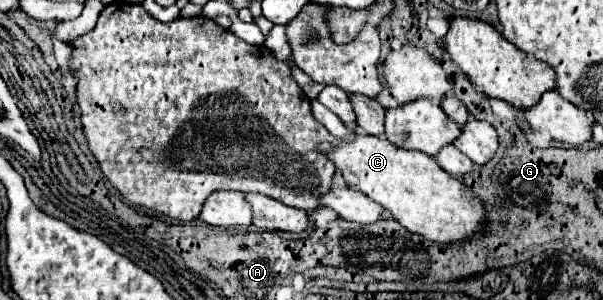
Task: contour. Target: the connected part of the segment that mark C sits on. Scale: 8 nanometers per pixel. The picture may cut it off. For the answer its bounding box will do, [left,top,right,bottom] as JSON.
[318,134,486,242]

